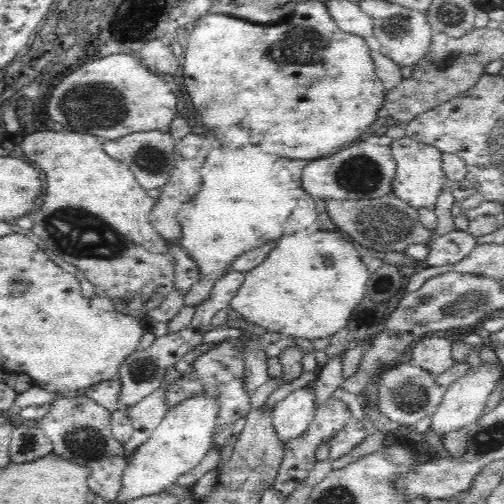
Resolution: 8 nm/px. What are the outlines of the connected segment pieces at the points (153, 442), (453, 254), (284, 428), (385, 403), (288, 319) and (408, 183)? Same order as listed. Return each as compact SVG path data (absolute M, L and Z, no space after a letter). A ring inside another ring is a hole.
M203 392L194 394L194 396L188 396L188 400L176 404L174 408L170 408L166 416L164 416L164 420L152 432L152 436L149 436L148 440L133 452L132 460L130 460L130 464L128 464L123 474L123 486L117 502L126 503L127 501L134 500L134 498L159 493L174 494L179 500L195 499L195 497L192 497L190 489L180 487L177 481L180 476L191 472L196 466L200 465L206 453L212 448L218 411L219 404L217 399L205 396Z
M452 230L446 234L437 236L429 244L429 253L425 258L430 267L452 266L462 262L474 247L478 239L472 236L467 230Z
M307 385L292 391L272 408L272 425L278 438L286 444L308 430L317 410L316 389Z
M407 360L394 367L384 369L376 376L378 387L378 410L394 422L414 425L421 418L432 417L442 402L446 388L435 383L436 375L419 366L412 366Z
M302 227L296 234L278 240L268 258L245 273L244 282L232 298L230 307L246 322L251 322L270 332L293 338L330 338L348 326L350 316L365 298L371 272L350 238L340 230L320 230L317 227Z
M409 137L393 140L389 145L396 161L396 174L392 183L393 193L414 208L435 205L442 187L449 182L443 169L442 153L435 146Z

